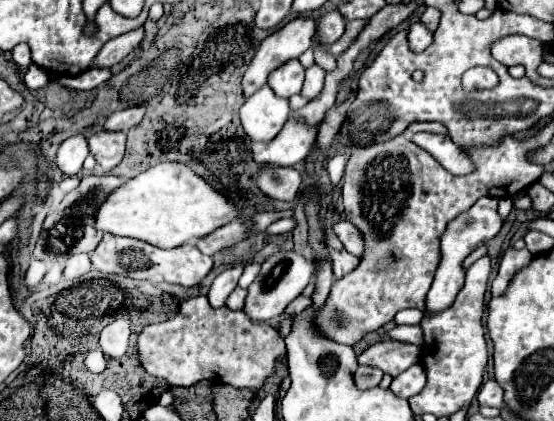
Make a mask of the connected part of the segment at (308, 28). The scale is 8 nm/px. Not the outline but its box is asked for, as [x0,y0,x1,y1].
[243,16,317,96]

